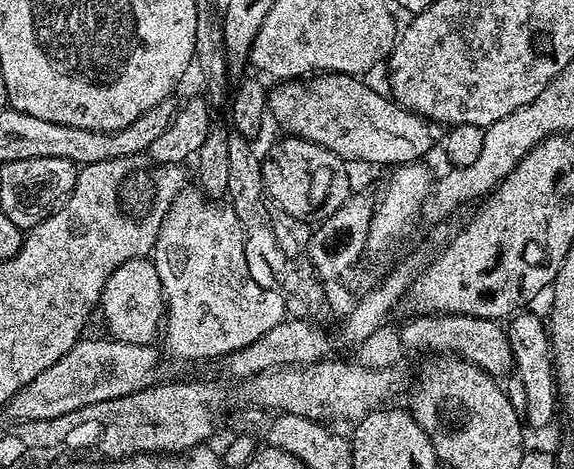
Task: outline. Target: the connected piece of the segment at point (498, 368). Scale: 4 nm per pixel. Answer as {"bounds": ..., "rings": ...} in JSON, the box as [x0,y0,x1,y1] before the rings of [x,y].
{"bounds":[400,313,514,379],"rings":[[[459,313],[414,315],[409,320],[410,322],[404,327],[401,326],[400,329],[403,350],[410,351],[410,349],[430,348],[438,349],[434,351],[445,351],[447,354],[453,355],[461,360],[469,361],[477,369],[482,370],[483,373],[490,374],[495,379],[503,379],[502,377],[511,376],[514,373],[514,356],[512,355],[510,340],[506,334],[506,329],[498,321],[493,321],[487,317],[469,317],[468,315],[460,315]]]}

